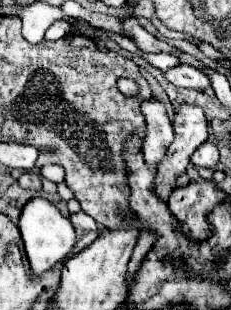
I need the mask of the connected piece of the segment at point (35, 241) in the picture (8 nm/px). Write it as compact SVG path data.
M39 196L31 198L23 206L21 218L19 218L19 230L21 230L21 238L25 244L25 252L27 252L31 270L35 274L51 270L57 262L65 260L71 254L71 248L75 244L75 230L73 230L69 218L65 218L49 200L39 198Z

